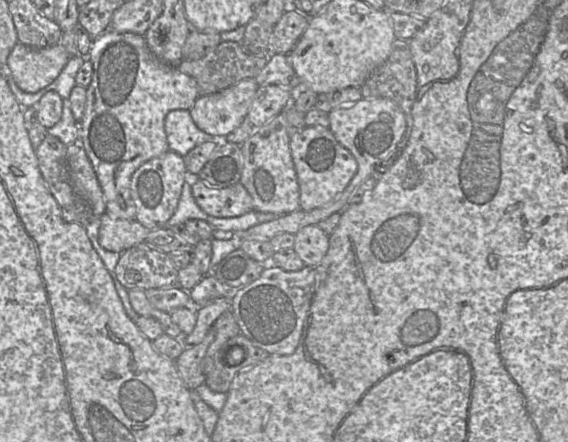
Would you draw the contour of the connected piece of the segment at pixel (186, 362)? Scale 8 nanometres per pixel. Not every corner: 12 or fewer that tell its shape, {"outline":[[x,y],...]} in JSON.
{"outline":[[214,338],[187,346],[175,360],[189,390],[205,382],[202,361]]}

